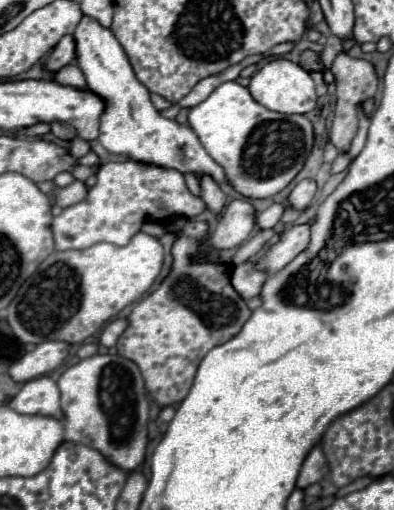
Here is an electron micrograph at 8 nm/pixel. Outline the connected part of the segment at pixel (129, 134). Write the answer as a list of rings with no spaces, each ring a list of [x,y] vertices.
[[[82,17],[74,31],[76,39],[76,61],[82,69],[88,87],[96,91],[96,95],[104,95],[108,107],[100,117],[100,137],[98,141],[116,155],[126,155],[132,161],[176,169],[182,175],[192,173],[198,179],[210,175],[216,183],[226,183],[222,167],[204,151],[198,135],[178,121],[162,117],[150,101],[150,91],[138,83],[130,61],[116,41],[114,33],[102,27],[92,17]]]

